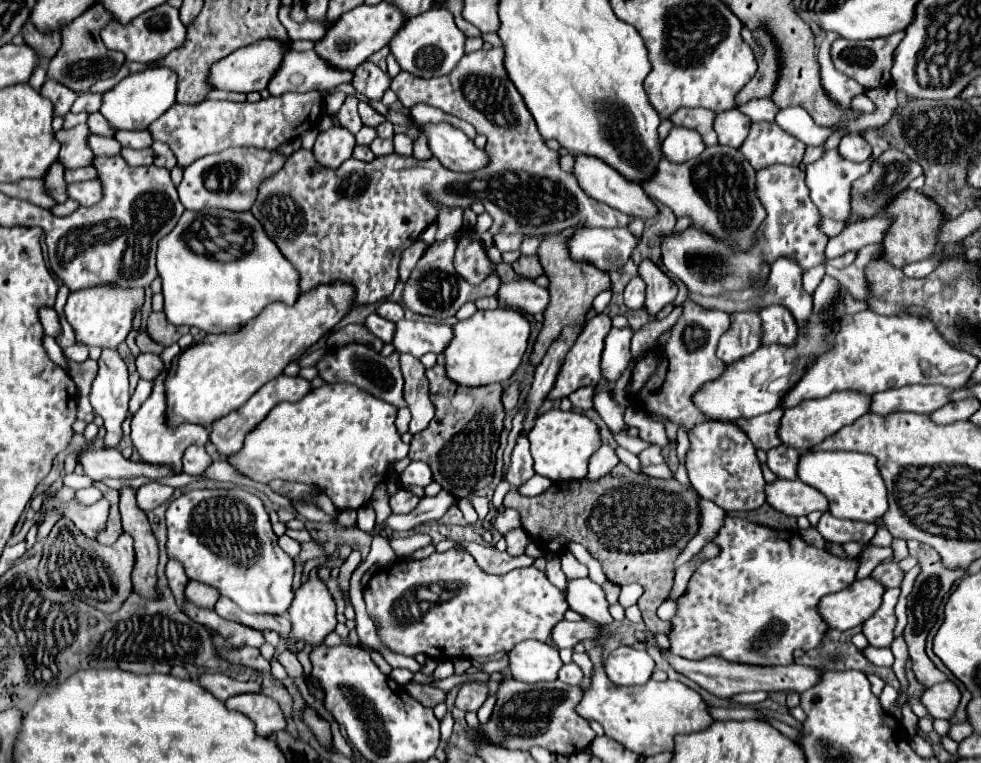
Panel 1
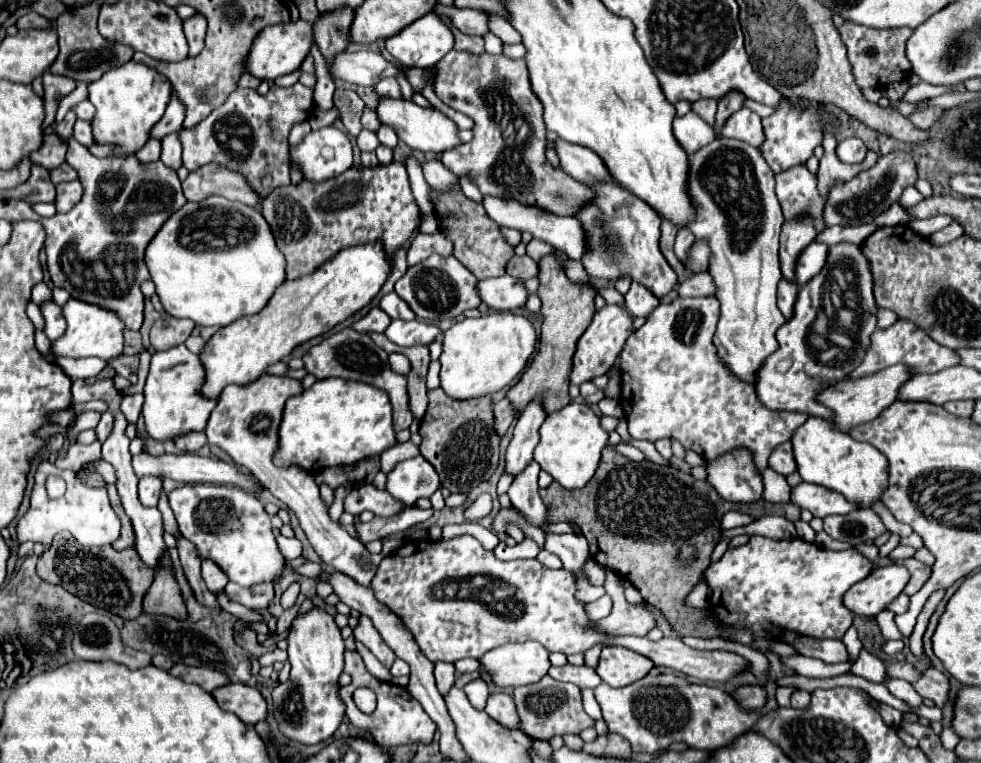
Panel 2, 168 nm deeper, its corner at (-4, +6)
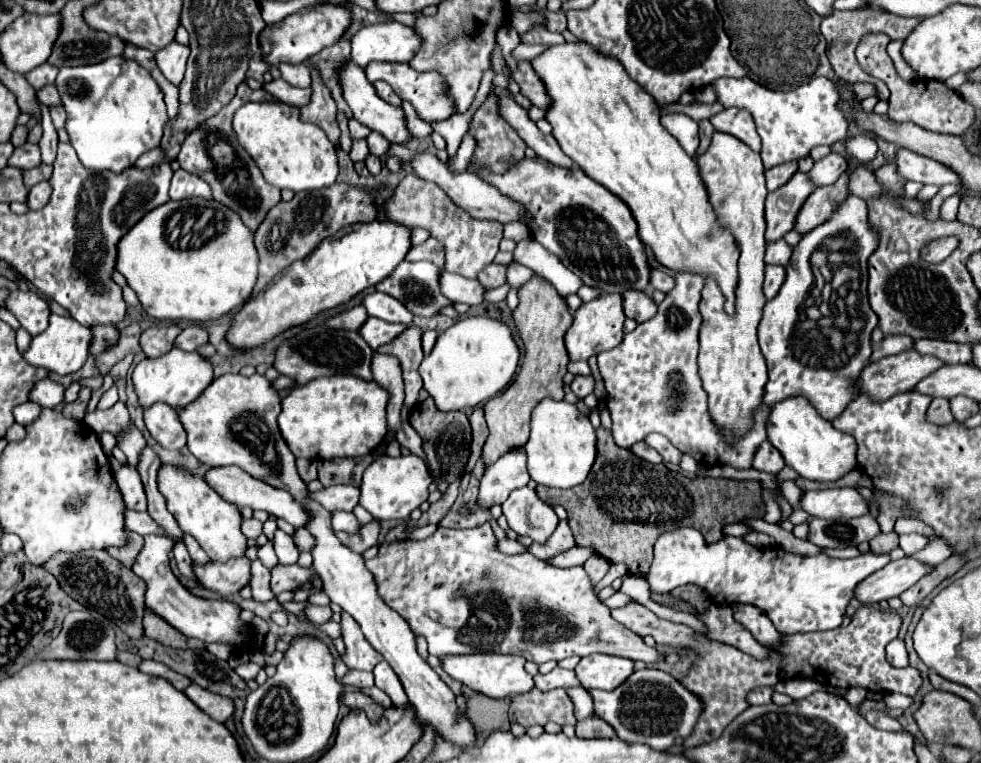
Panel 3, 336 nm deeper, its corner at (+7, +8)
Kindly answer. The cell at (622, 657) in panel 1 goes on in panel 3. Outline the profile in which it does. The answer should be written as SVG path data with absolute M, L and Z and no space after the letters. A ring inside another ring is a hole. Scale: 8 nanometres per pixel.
M592 654L588 658L582 658L576 666L576 676L586 690L594 690L594 688L614 690L632 672L634 672L632 660L624 660L624 658L616 658L616 656L604 656L604 654Z

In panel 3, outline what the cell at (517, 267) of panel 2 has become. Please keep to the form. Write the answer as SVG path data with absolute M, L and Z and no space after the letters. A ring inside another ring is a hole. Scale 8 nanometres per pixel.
M492 262L488 268L484 268L484 272L478 274L478 280L484 286L484 290L492 290L504 284L504 272L506 272L506 266Z

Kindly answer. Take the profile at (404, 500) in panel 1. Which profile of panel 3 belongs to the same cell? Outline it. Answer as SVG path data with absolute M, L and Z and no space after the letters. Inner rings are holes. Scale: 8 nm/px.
M328 486L318 492L308 492L306 498L316 500L320 506L324 506L330 512L334 512L334 510L352 512L354 506L358 504L360 490L354 486Z

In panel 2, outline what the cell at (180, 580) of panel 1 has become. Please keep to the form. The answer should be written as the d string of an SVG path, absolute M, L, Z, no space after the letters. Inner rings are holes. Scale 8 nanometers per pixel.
M161 494L161 500L159 500L159 510L161 510L161 516L163 516L163 528L165 532L173 534L175 538L181 538L181 532L177 530L177 522L175 522L175 516L169 508L169 502L167 502L167 496Z

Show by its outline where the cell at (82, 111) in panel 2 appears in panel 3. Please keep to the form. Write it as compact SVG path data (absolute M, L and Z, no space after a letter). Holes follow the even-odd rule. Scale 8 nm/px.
M48 84L46 88L40 88L38 92L38 102L44 106L52 106L52 104L60 104L60 96L56 92L56 88L52 84Z

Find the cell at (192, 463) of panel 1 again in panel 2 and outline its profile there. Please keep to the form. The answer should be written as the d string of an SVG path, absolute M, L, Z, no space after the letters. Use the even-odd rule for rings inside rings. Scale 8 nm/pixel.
M195 432L195 434L185 434L183 438L175 440L175 446L183 452L197 452L203 444L207 444L207 436L203 432Z

